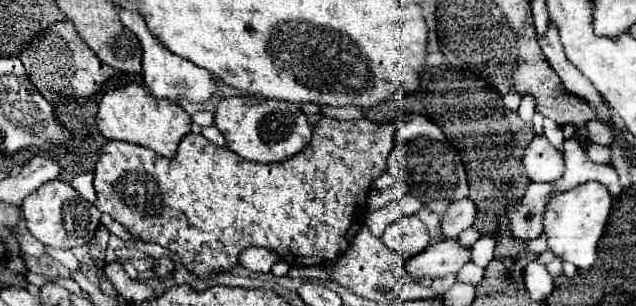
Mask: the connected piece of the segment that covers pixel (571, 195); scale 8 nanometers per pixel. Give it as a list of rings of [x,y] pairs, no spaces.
[[[584,183],[576,189],[554,195],[544,211],[544,233],[548,235],[548,249],[560,255],[564,261],[574,263],[578,269],[588,269],[596,261],[598,239],[604,231],[610,207],[612,195],[608,187],[600,183]]]

